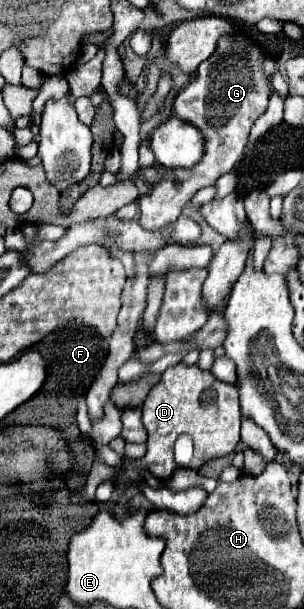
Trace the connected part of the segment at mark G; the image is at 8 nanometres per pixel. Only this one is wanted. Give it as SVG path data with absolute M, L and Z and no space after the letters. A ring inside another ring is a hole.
M242 31L234 37L222 37L210 61L200 65L194 79L174 99L174 115L202 131L204 155L192 169L162 169L164 175L160 181L152 185L146 195L142 195L144 205L140 205L138 221L144 229L160 229L170 221L176 221L182 207L198 189L214 185L220 175L234 169L234 165L242 159L254 121L268 107L270 93L272 85L262 73L262 51L258 43Z

